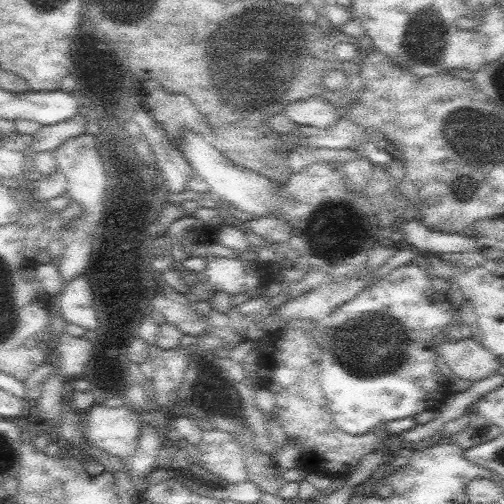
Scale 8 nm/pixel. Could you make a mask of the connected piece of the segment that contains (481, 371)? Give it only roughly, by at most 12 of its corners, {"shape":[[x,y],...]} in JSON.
{"shape":[[467,331],[440,339],[453,375],[473,384],[496,374],[499,357]]}

